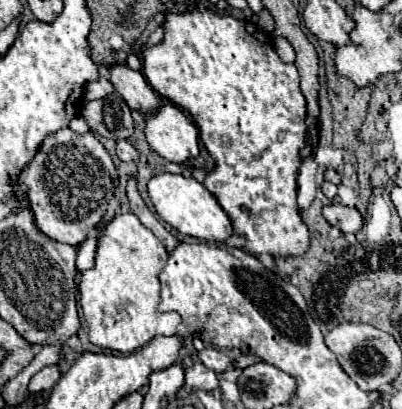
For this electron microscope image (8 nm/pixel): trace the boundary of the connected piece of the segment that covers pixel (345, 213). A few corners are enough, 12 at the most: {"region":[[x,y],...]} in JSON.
{"region":[[332,203],[322,215],[342,233],[358,233],[362,215],[356,207]]}

